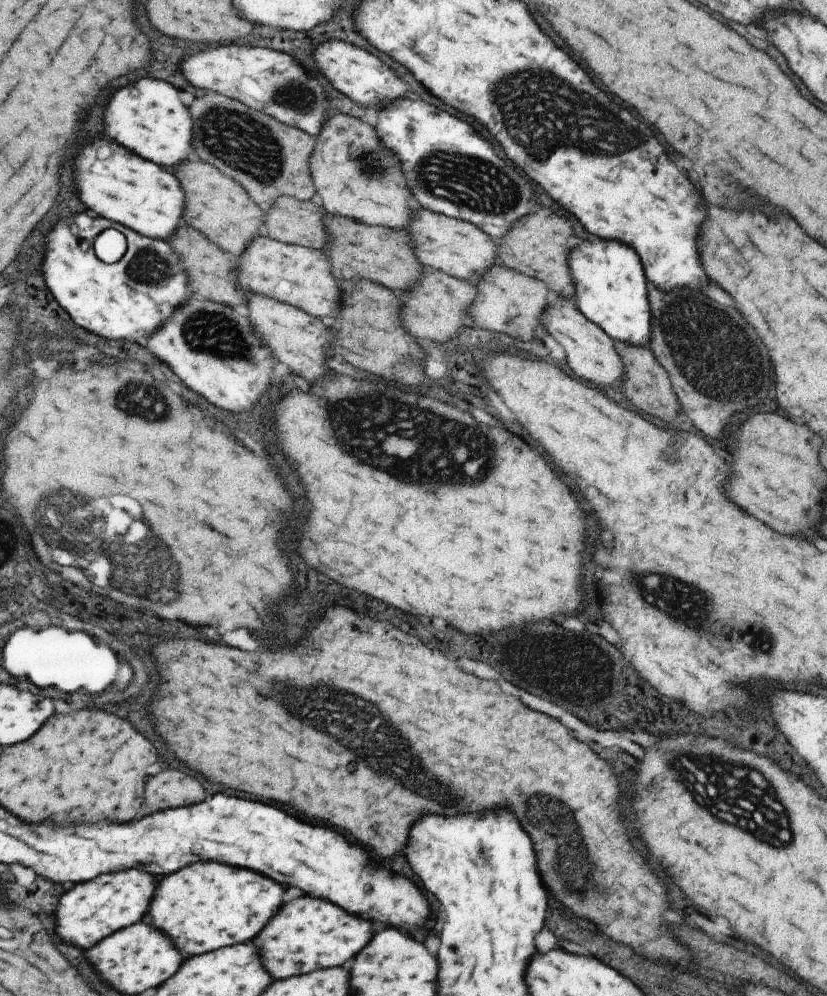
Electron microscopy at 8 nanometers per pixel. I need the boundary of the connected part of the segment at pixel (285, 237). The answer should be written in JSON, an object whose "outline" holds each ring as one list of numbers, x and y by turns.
{"outline":[[279,196,279,198,275,198,275,202,271,206,263,209,264,233,267,237,285,244,321,251,323,246,329,242,329,236,325,234,325,228,323,228,321,209,321,204,317,199,300,201,292,197]]}

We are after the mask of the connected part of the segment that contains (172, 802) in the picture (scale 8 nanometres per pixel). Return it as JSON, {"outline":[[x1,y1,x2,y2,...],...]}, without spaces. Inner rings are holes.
{"outline":[[161,770,145,784,143,814,195,804,195,802,201,802,203,798,205,798,203,788,193,776,181,770]]}

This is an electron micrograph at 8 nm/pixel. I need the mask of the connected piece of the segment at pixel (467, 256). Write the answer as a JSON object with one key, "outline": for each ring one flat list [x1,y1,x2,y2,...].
{"outline":[[420,207,413,214,406,230,413,238,413,254,423,267,437,269,471,285,477,284,481,274,499,261,495,252,496,241,483,234,474,224]]}

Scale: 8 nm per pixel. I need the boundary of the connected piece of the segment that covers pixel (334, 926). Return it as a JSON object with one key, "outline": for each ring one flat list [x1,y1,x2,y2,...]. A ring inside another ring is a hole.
{"outline":[[301,896,287,902,261,932,261,964,273,980,307,974,315,968,333,968,351,960,371,938,371,922,367,918,351,916,335,904,311,896],[297,954,297,968,295,968]]}

